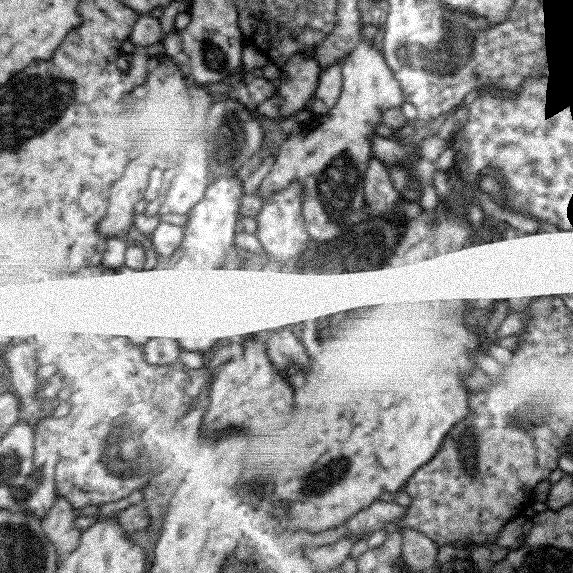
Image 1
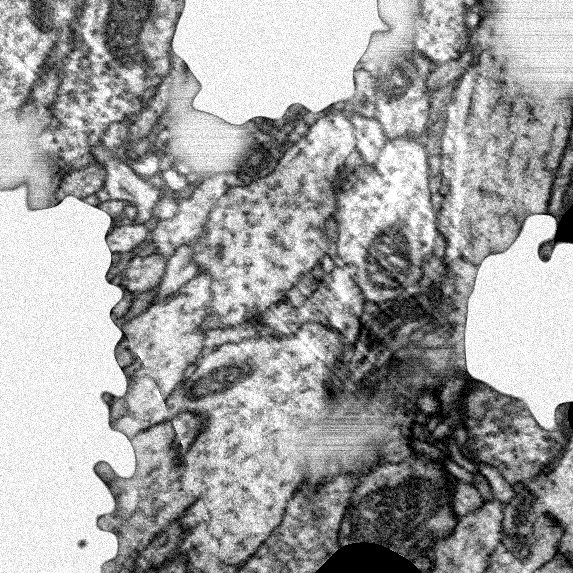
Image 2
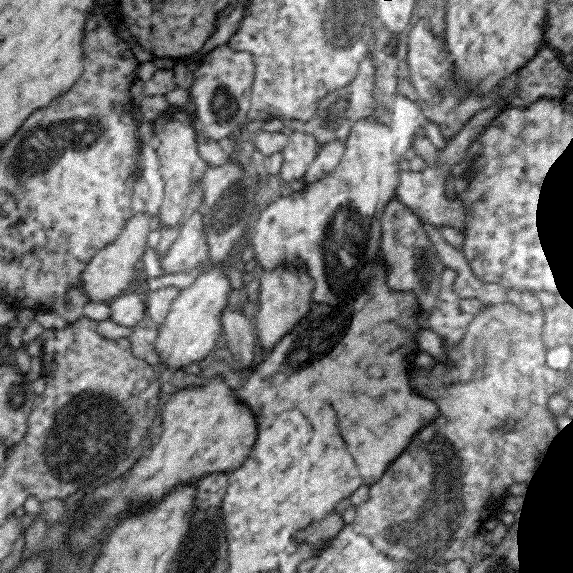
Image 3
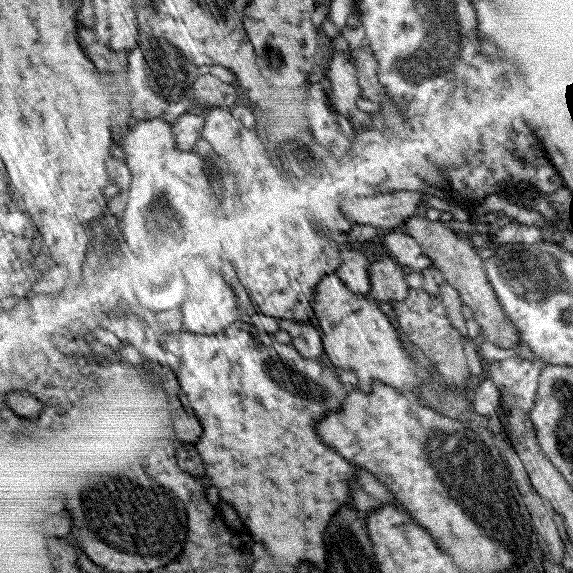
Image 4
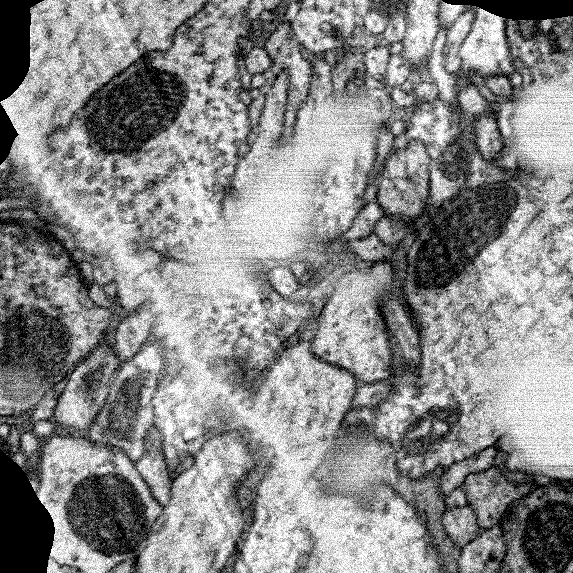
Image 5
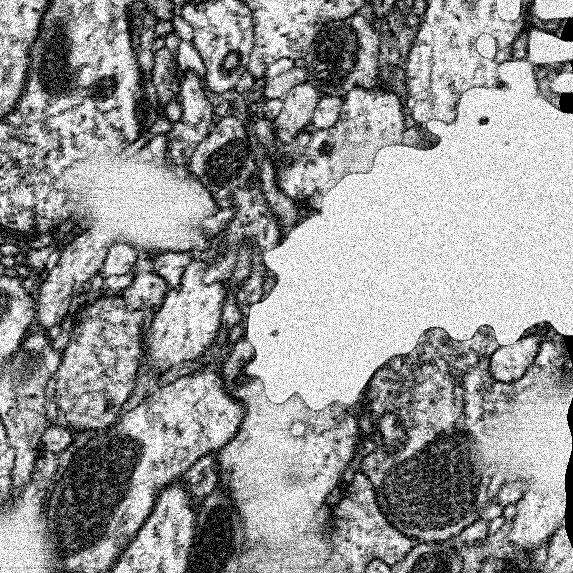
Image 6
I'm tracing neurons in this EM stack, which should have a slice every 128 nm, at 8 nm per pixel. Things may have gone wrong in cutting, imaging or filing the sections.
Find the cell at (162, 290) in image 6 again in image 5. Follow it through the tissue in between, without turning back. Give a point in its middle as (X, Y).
(281, 280)

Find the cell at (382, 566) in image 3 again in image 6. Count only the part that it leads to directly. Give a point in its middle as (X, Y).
(358, 533)

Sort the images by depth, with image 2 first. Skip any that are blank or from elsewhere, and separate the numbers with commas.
2, 4, 6, 3, 1, 5

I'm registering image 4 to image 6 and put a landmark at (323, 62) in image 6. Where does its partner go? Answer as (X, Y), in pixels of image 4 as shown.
(176, 71)

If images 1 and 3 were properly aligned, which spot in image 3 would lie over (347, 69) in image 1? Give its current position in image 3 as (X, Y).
(361, 121)

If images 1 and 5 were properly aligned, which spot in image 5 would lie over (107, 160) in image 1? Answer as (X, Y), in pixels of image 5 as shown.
(223, 151)

